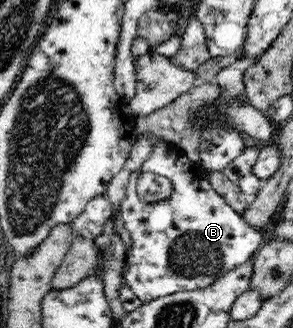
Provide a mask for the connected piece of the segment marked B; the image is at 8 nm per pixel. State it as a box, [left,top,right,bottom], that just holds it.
[120,135,264,303]

